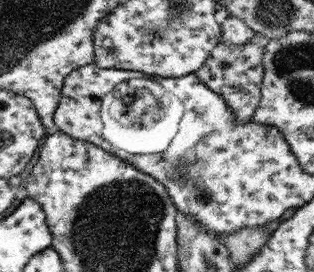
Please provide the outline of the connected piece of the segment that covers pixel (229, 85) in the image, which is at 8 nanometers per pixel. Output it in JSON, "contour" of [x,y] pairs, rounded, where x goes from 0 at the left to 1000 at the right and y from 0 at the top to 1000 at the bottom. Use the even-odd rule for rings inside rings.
{"contour":[[[806,136],[774,173],[742,173],[726,184],[717,176],[713,154],[697,151],[672,188],[672,202],[653,224],[646,246],[621,261],[621,276],[634,283],[659,324],[691,338],[697,357],[717,364],[717,379],[729,379],[729,401],[742,408],[755,452],[787,452],[793,438],[803,438],[825,386],[825,368],[831,368],[828,309],[844,261],[838,199],[844,199],[844,173],[831,176],[822,158],[809,158]],[[704,228],[726,232],[729,246],[704,250]]]}

